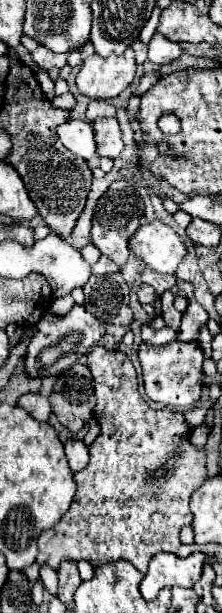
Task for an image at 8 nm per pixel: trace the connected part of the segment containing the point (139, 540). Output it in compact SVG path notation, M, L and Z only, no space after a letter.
M94 346L86 354L86 360L94 376L94 418L100 424L100 434L90 446L92 458L88 466L74 474L78 490L70 510L54 528L40 534L36 562L58 570L66 560L86 560L92 566L128 560L142 574L146 574L148 562L156 552L176 552L180 548L180 528L192 522L192 512L188 508L190 496L206 480L206 448L196 448L190 442L192 426L186 422L182 412L172 412L166 408L154 410L142 400L138 394L136 370L126 352Z

